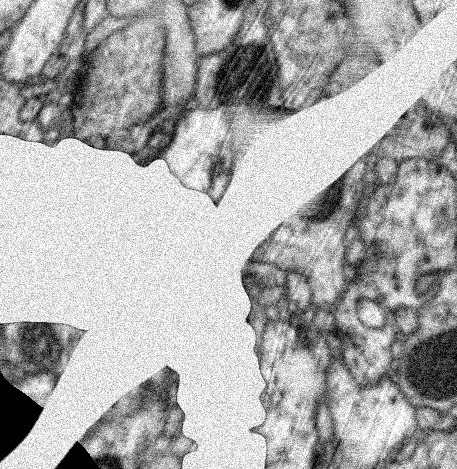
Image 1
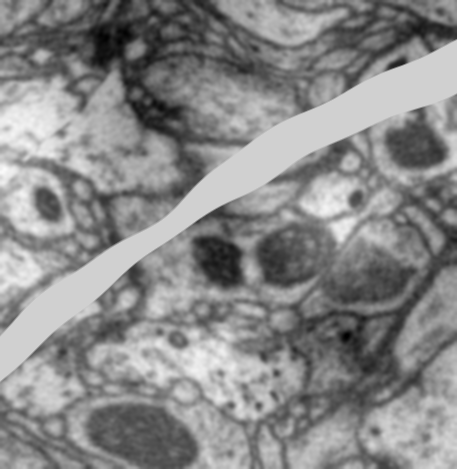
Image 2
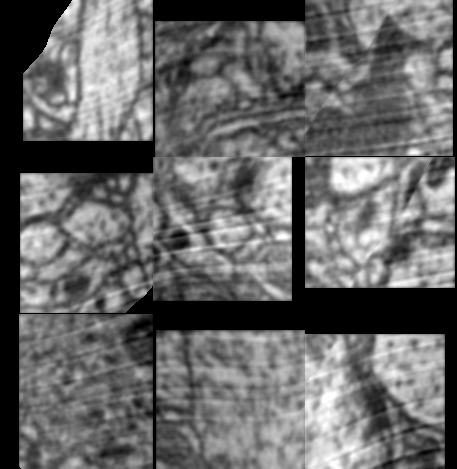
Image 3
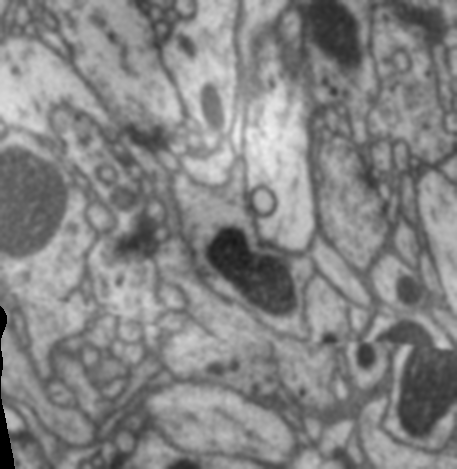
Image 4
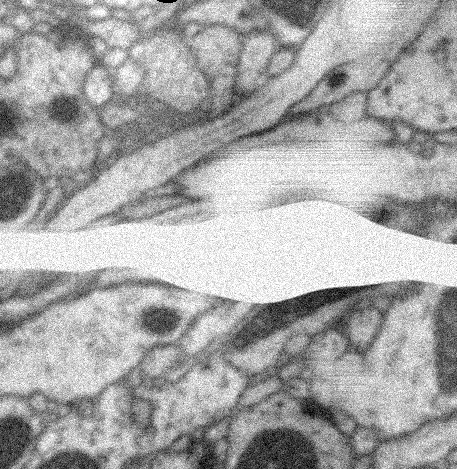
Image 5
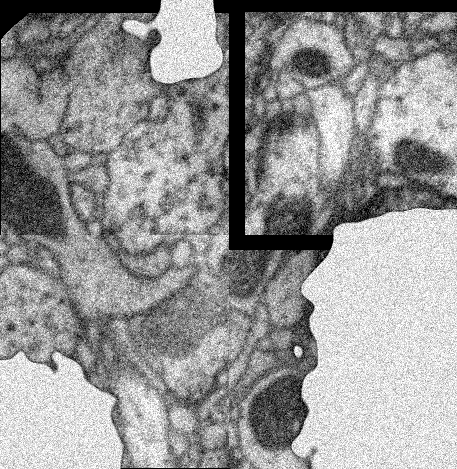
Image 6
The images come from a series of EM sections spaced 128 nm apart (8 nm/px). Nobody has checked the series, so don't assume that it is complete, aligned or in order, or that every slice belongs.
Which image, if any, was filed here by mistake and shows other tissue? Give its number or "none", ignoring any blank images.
3

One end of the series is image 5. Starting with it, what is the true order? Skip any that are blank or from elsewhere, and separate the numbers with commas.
5, 4, 1, 2, 6

